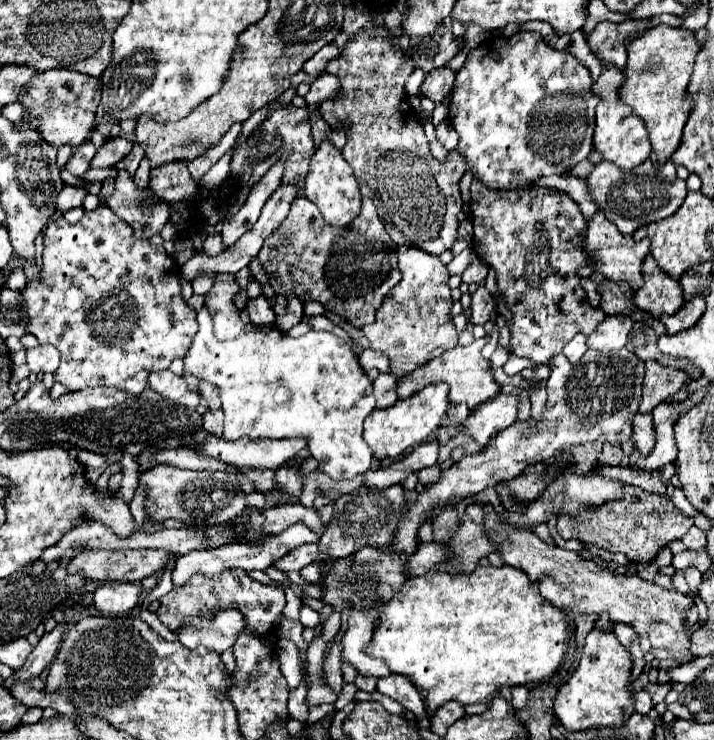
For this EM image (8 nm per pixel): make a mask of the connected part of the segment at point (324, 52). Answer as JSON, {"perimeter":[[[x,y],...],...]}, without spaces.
{"perimeter":[[[330,44],[330,46],[324,46],[322,50],[318,50],[306,64],[304,64],[304,70],[310,74],[310,76],[320,76],[322,72],[326,72],[326,64],[334,58],[334,56],[340,56],[340,48]]]}

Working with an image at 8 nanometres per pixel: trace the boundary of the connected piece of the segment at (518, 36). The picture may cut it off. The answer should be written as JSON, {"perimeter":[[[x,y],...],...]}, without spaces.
{"perimeter":[[[516,32],[514,36],[494,36],[474,48],[462,70],[456,74],[450,98],[450,122],[460,136],[458,152],[466,158],[468,170],[488,188],[510,190],[534,184],[542,176],[572,170],[592,152],[594,108],[598,96],[592,92],[592,76],[568,52],[548,46],[536,32]]]}

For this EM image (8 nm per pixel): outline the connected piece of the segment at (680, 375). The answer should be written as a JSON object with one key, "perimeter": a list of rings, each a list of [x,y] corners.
{"perimeter":[[[652,360],[646,362],[646,376],[644,376],[642,384],[642,401],[639,412],[642,414],[652,412],[652,408],[656,408],[668,396],[676,394],[684,386],[686,378],[688,376],[682,370],[666,368]]]}

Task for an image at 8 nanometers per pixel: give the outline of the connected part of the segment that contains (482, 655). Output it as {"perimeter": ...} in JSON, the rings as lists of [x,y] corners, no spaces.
{"perimeter":[[[482,558],[478,562],[478,568],[474,568],[472,574],[450,574],[450,572],[440,572],[436,568],[426,572],[424,576],[416,576],[416,578],[408,578],[406,584],[400,588],[398,594],[394,594],[394,598],[386,604],[386,610],[382,610],[380,618],[378,618],[378,626],[374,628],[374,636],[370,640],[370,644],[364,648],[364,652],[372,658],[382,658],[386,662],[386,666],[390,668],[390,672],[394,674],[402,674],[406,676],[416,688],[420,690],[426,690],[426,714],[432,716],[442,704],[450,702],[450,700],[456,700],[460,702],[462,706],[468,706],[468,704],[478,704],[478,702],[486,702],[486,696],[492,692],[496,692],[498,688],[502,686],[516,686],[516,684],[530,684],[530,682],[536,682],[536,684],[542,684],[542,682],[548,682],[556,672],[558,672],[558,666],[562,664],[562,658],[564,658],[564,652],[566,652],[566,644],[568,644],[568,624],[566,624],[566,616],[556,608],[552,606],[546,598],[540,596],[538,592],[538,584],[536,582],[530,582],[528,576],[514,568],[514,566],[500,566],[500,568],[494,568],[486,558]]]}

